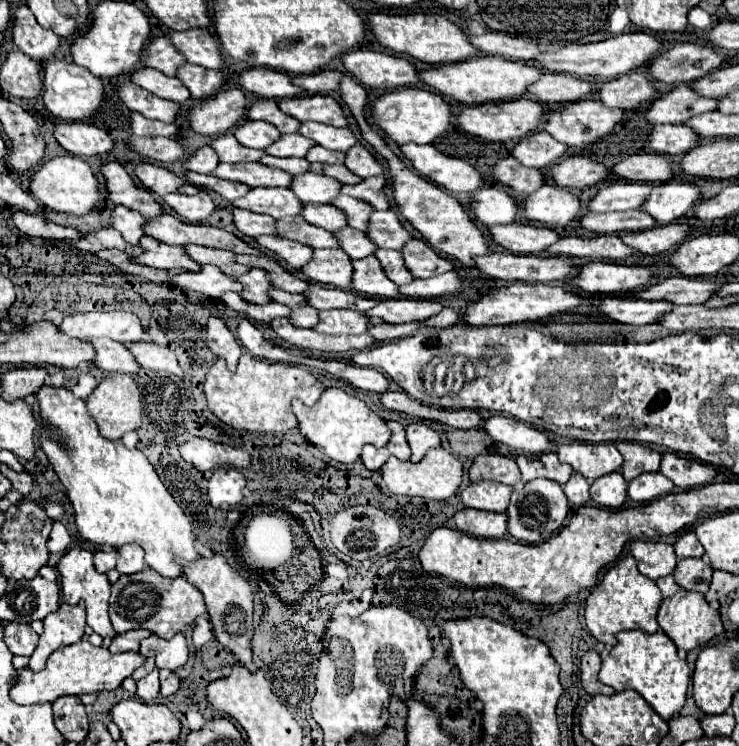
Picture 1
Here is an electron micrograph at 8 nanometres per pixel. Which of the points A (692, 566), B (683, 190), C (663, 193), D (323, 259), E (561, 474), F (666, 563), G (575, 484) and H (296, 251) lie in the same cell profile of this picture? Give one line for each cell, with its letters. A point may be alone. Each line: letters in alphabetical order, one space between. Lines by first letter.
A
B C
D
E
F
G
H

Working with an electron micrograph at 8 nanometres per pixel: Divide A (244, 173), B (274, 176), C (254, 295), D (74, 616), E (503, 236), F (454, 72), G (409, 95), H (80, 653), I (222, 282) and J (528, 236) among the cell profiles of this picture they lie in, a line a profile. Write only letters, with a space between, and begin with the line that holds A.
A B
C
D
E J
F
G
H
I

